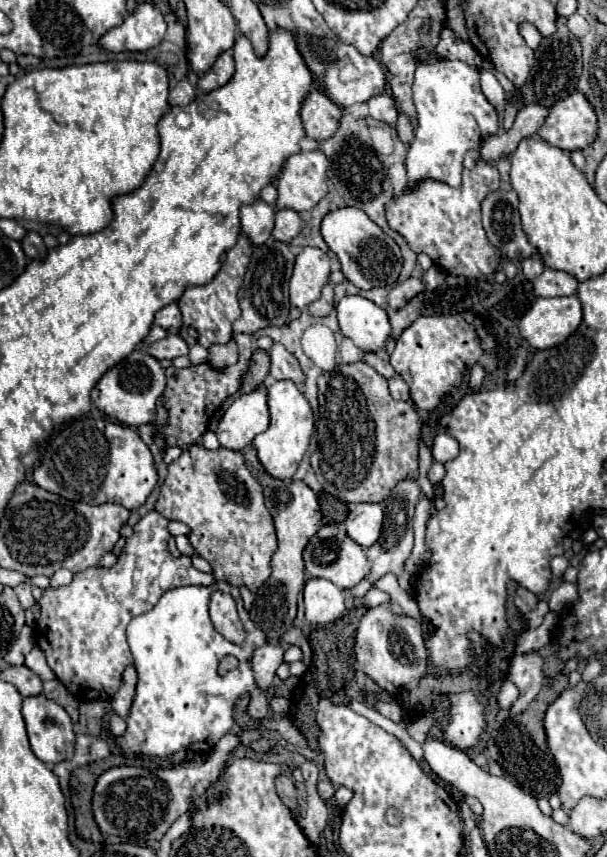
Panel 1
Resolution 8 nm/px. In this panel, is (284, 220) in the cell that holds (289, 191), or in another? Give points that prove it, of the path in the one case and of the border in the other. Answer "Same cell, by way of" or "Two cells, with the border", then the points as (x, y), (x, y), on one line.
Two cells, with the border (276, 210), (292, 209), (293, 211), (296, 211), (297, 213), (303, 215)

